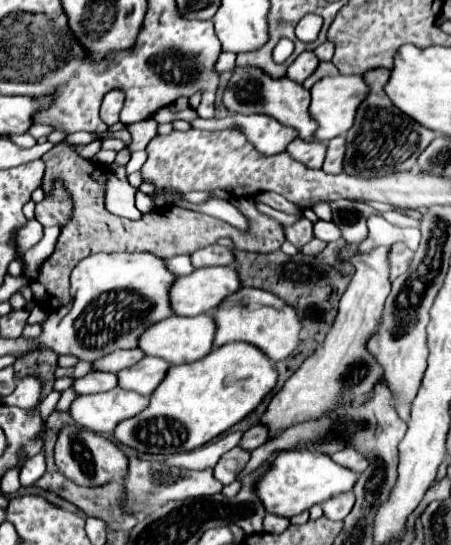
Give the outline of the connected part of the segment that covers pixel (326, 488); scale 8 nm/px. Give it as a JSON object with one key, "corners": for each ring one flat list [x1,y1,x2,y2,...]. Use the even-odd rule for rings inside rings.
{"corners":[[309,450,303,452,279,452,261,476,255,480,255,494,265,506,267,512,291,518,309,510,313,504,321,504,333,494,341,494,353,488,357,474,335,464,327,454,313,454]]}

